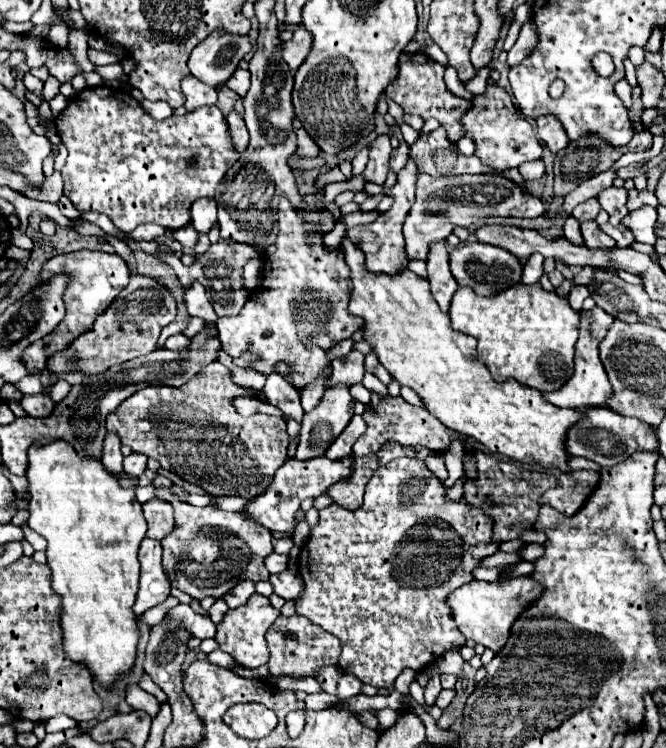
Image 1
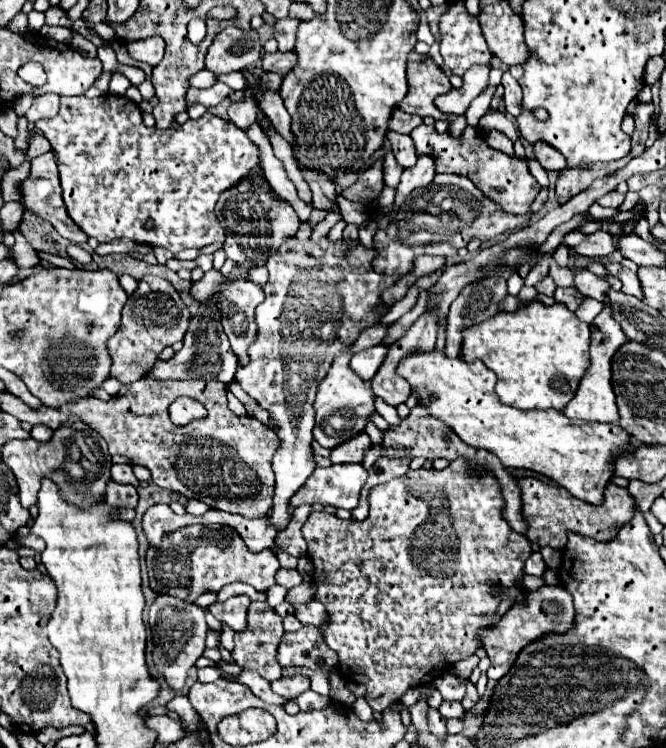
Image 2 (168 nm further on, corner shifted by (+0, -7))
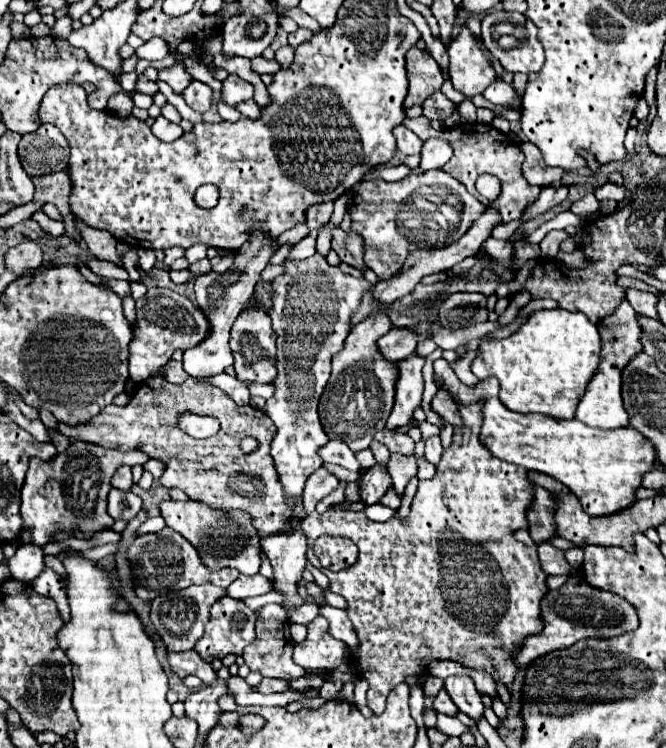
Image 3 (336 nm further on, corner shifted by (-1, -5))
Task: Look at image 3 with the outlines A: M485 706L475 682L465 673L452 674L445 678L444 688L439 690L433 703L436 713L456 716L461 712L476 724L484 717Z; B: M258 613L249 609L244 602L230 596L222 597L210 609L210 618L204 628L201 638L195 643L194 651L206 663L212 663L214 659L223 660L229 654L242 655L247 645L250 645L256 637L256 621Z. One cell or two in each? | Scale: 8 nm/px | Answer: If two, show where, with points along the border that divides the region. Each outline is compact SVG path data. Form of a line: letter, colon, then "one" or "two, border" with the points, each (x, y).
A: two, border (444, 688), (451, 700), (459, 712)
B: one

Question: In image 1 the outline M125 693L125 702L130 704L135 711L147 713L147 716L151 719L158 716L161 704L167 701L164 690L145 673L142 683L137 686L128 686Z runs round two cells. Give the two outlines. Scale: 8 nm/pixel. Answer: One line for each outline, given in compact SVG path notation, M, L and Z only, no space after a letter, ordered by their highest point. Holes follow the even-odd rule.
M145 673L143 674L143 679L141 684L142 684L143 690L152 694L152 696L154 696L156 700L158 700L158 703L160 703L160 705L167 701L167 696L164 690L162 690L162 688L160 688L158 684L153 682L153 680L150 679L150 676L148 676Z
M142 684L128 686L125 693L125 702L130 704L135 711L147 713L151 719L158 716L161 705L152 694L143 690Z

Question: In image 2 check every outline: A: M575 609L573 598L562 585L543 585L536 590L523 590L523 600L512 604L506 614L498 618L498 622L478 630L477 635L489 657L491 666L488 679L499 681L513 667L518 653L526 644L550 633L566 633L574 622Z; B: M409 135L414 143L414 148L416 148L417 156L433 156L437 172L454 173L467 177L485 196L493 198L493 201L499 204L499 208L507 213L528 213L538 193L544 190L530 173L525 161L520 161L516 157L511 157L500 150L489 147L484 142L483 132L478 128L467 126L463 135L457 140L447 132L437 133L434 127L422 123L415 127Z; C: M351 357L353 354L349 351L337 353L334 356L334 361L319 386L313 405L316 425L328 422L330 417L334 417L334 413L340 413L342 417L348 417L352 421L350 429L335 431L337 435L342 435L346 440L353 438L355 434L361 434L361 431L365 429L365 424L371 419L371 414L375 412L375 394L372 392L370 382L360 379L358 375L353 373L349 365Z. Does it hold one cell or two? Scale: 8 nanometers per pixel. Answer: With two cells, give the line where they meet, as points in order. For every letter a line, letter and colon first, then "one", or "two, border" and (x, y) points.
A: one
B: one
C: one

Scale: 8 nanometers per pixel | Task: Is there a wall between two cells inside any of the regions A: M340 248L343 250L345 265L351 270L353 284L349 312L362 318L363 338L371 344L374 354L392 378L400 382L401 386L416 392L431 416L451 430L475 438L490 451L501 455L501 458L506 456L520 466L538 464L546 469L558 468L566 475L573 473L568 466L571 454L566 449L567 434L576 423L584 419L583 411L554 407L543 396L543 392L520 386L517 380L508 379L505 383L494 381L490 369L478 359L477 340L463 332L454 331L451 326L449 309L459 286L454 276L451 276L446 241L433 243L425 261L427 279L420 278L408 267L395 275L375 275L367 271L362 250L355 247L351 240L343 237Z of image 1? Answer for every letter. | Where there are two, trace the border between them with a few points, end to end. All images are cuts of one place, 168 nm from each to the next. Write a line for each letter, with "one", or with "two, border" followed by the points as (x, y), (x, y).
A: two, border (427, 278), (433, 299), (443, 311), (448, 313)

